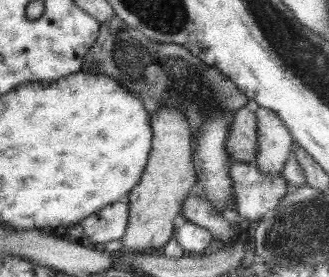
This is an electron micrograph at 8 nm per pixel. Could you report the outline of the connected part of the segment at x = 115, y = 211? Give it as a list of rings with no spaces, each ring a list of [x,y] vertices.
[[[127,200],[117,201],[116,204],[107,205],[92,216],[85,217],[78,224],[96,247],[120,240],[129,227],[129,204]]]

